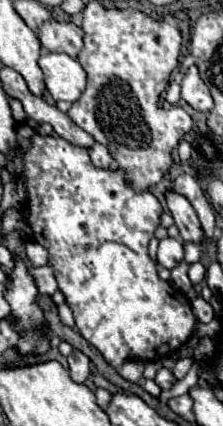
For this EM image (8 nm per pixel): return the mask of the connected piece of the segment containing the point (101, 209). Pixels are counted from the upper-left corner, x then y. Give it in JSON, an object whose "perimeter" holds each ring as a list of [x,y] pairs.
{"perimeter":[[[34,136],[32,148],[24,154],[24,180],[28,188],[26,220],[34,232],[34,240],[48,248],[48,262],[56,270],[58,288],[64,292],[74,312],[78,332],[96,346],[106,362],[116,370],[126,360],[158,360],[158,350],[180,350],[196,328],[196,316],[190,300],[170,282],[158,276],[156,264],[148,252],[138,252],[126,244],[148,244],[160,226],[162,206],[154,194],[136,194],[126,182],[124,172],[98,170],[92,166],[88,150],[68,144],[56,136]]]}

